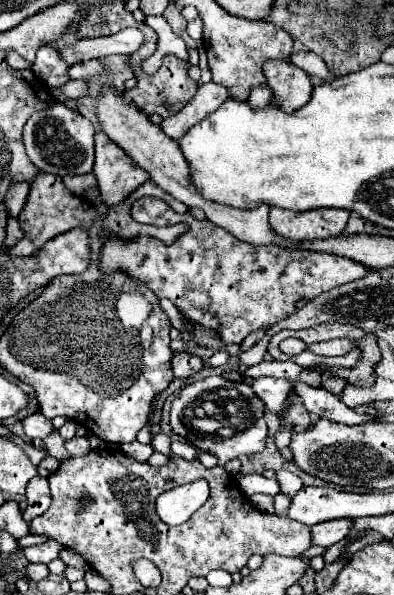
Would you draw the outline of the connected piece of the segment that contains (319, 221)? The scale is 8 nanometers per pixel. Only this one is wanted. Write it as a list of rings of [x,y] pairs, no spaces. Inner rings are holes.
[[[270,207],[268,215],[272,231],[294,243],[336,237],[346,229],[350,217],[346,209],[314,209],[294,213],[278,207]]]

